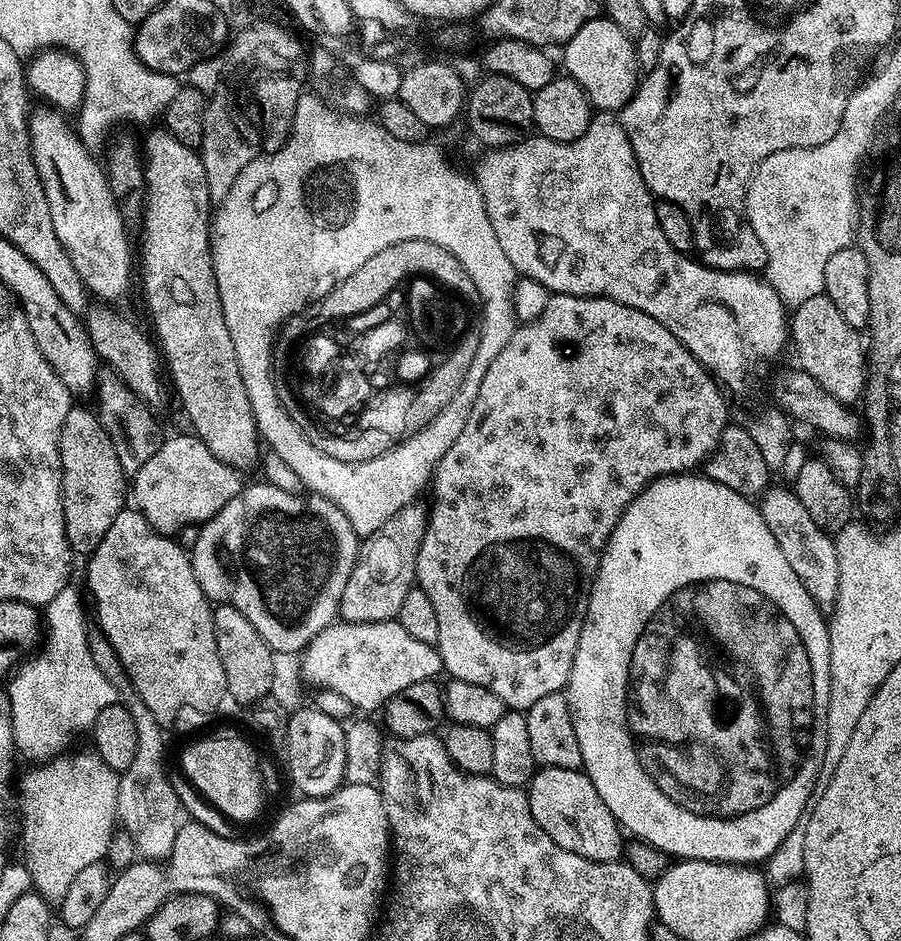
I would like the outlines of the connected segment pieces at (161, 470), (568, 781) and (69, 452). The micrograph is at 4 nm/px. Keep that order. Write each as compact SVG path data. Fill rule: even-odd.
M195 434L187 435L165 439L130 484L135 507L161 534L176 534L182 528L203 525L242 490L241 473L222 462Z
M541 767L526 788L532 817L554 838L562 850L578 854L594 862L620 860L626 852L626 836L619 822L610 814L610 806L602 802L594 782L575 768ZM625 839L625 840L624 840Z
M73 406L70 414L66 414L66 422L62 422L60 431L60 469L62 470L60 486L64 525L68 545L76 554L80 552L91 554L98 546L98 542L106 538L106 530L110 530L114 518L118 518L118 514L126 507L126 477L122 470L122 462L118 462L118 454L114 454L114 442L110 442L110 434L106 434L99 415L91 407L88 408Z

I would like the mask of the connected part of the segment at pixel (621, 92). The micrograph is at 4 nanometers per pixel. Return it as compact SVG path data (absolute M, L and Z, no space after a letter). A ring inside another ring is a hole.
M607 18L588 20L582 26L582 30L578 30L578 34L574 34L574 38L570 38L567 44L563 45L562 52L564 52L563 71L565 68L568 71L565 73L571 79L576 80L578 86L582 86L582 90L588 95L588 102L593 109L616 114L632 101L632 96L642 79L642 69L636 57L636 45L633 37L628 36L622 30L618 30L618 26L614 26L612 20Z

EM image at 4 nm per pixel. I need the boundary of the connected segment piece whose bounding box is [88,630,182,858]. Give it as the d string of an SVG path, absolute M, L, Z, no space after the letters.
M89 631L88 645L90 646L90 654L94 658L94 666L98 666L98 670L102 670L102 674L106 674L106 678L110 678L117 697L122 701L124 707L130 710L130 714L134 718L134 726L138 730L138 750L134 754L134 762L130 762L130 766L125 772L119 773L120 785L117 796L119 823L122 825L123 831L132 836L137 853L141 857L167 857L174 846L182 809L174 789L168 781L169 769L164 769L165 729L161 728L154 718L154 714L150 714L146 702L142 702L142 698L128 681L128 676L124 673L124 667L118 654L112 649L103 632Z

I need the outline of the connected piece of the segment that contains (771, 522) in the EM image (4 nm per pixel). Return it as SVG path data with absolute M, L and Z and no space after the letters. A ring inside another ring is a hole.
M775 486L766 488L759 499L758 507L763 521L766 522L766 526L777 539L786 562L805 586L807 593L822 608L831 607L836 601L838 582L840 581L833 537L817 526L814 518L807 513L806 506L791 489L775 488Z

